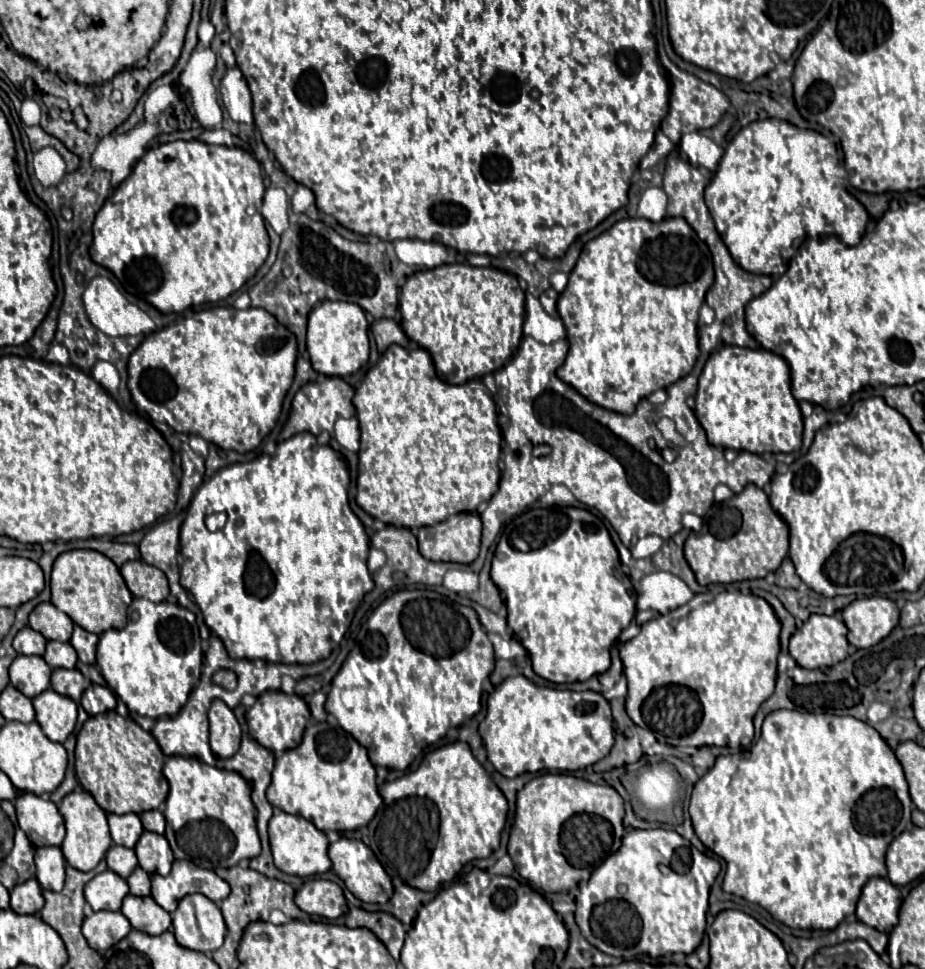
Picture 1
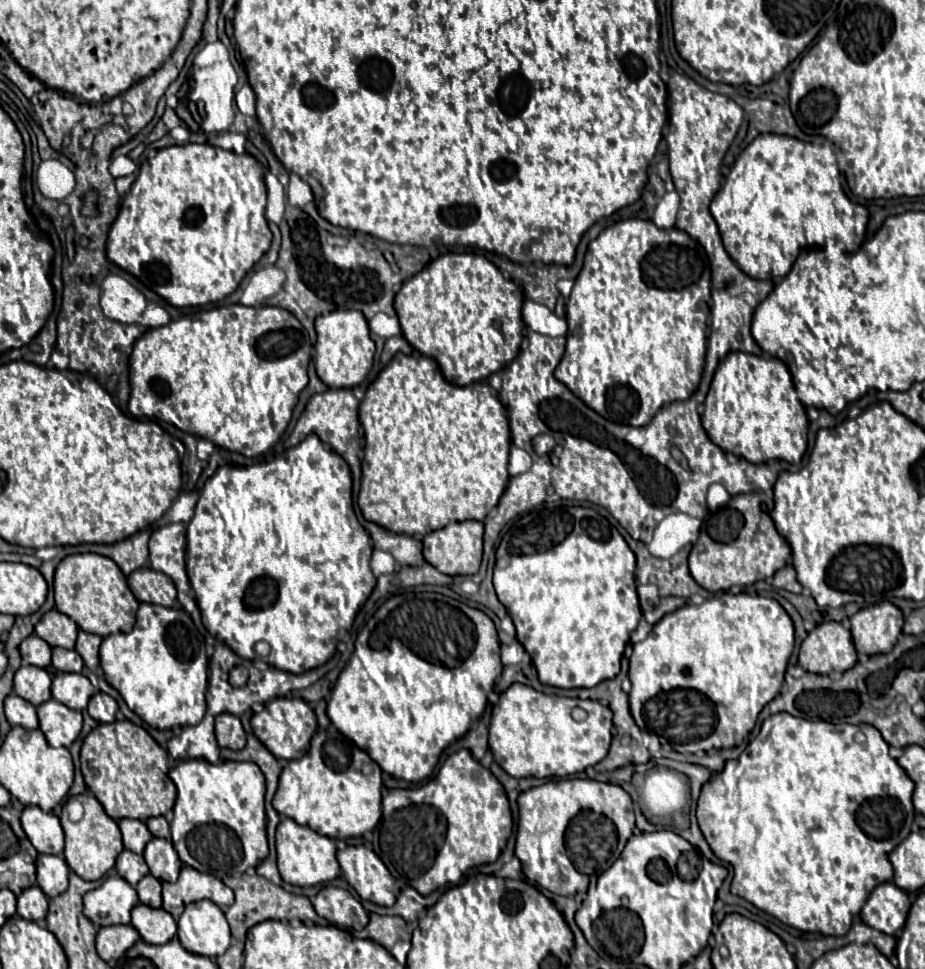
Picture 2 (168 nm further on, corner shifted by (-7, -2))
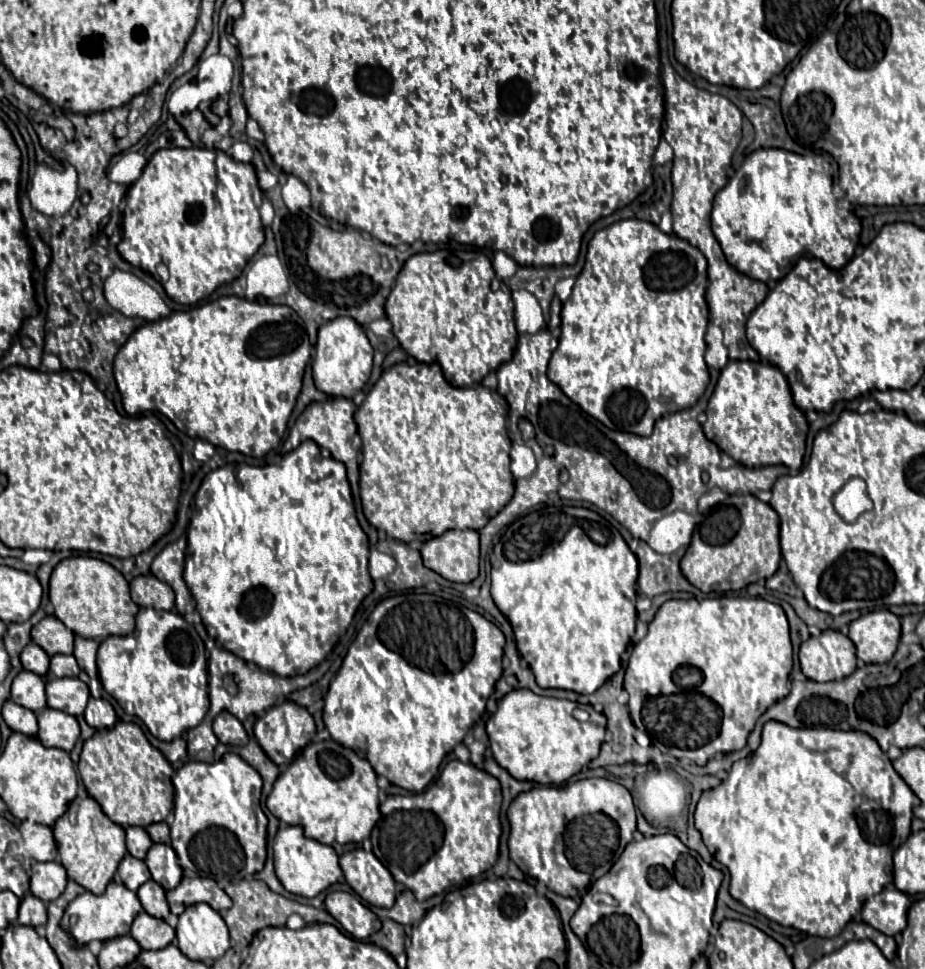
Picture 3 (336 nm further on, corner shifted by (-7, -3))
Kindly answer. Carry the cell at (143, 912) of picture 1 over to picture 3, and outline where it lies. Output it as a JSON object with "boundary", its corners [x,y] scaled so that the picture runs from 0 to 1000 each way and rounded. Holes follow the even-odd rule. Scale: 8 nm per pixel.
{"boundary":[[[152,941],[142,956],[142,966],[148,970],[152,980],[172,980],[189,970],[189,960],[172,947]]]}

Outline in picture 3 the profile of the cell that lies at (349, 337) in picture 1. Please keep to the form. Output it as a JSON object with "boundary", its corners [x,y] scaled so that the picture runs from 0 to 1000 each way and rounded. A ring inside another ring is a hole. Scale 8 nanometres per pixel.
{"boundary":[[[369,326],[356,330],[345,338],[338,372],[338,392],[343,402],[356,409],[382,411],[397,396],[401,378],[403,378],[403,357],[399,355],[395,341],[388,334],[384,334],[384,330]]]}

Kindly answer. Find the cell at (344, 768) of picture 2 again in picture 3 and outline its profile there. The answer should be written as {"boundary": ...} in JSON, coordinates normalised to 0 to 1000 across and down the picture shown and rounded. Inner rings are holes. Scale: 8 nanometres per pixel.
{"boundary":[[[351,764],[345,768],[334,768],[312,788],[302,805],[297,805],[286,830],[304,848],[325,852],[332,865],[347,871],[377,871],[392,869],[410,846],[408,819],[408,799],[401,788],[360,764]]]}

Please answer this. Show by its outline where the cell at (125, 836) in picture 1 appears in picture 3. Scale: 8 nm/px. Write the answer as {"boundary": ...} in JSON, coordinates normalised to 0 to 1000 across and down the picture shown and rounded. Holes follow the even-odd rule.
{"boundary":[[[139,852],[135,859],[137,859],[137,877],[139,877],[139,881],[155,888],[159,883],[161,875],[165,873],[165,867],[157,859],[157,854],[150,854],[150,852]]]}

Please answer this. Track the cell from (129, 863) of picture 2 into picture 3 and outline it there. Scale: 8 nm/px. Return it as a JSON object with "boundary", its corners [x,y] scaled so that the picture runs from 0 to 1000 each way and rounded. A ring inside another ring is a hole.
{"boundary":[[[137,881],[137,883],[131,888],[126,902],[129,902],[131,910],[133,910],[139,918],[144,918],[144,921],[148,921],[148,916],[163,906],[163,902],[159,900],[157,890],[155,890],[155,888],[146,888],[142,881]]]}

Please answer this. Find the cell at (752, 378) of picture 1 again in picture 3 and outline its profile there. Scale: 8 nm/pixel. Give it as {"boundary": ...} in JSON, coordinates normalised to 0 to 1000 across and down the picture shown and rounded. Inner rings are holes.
{"boundary":[[[790,372],[777,388],[777,394],[762,423],[762,450],[784,469],[808,483],[846,479],[864,485],[872,458],[872,433],[859,419],[853,396],[842,380],[827,374]]]}

